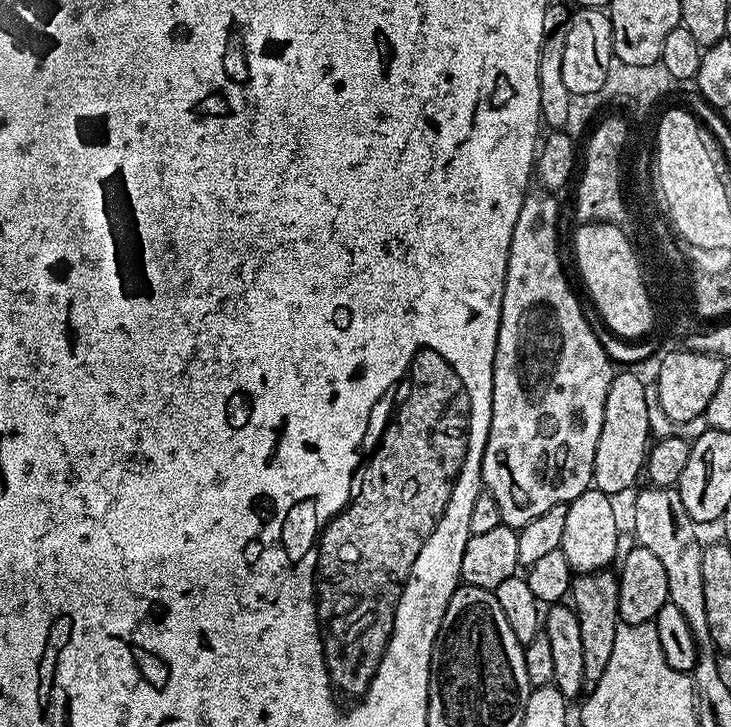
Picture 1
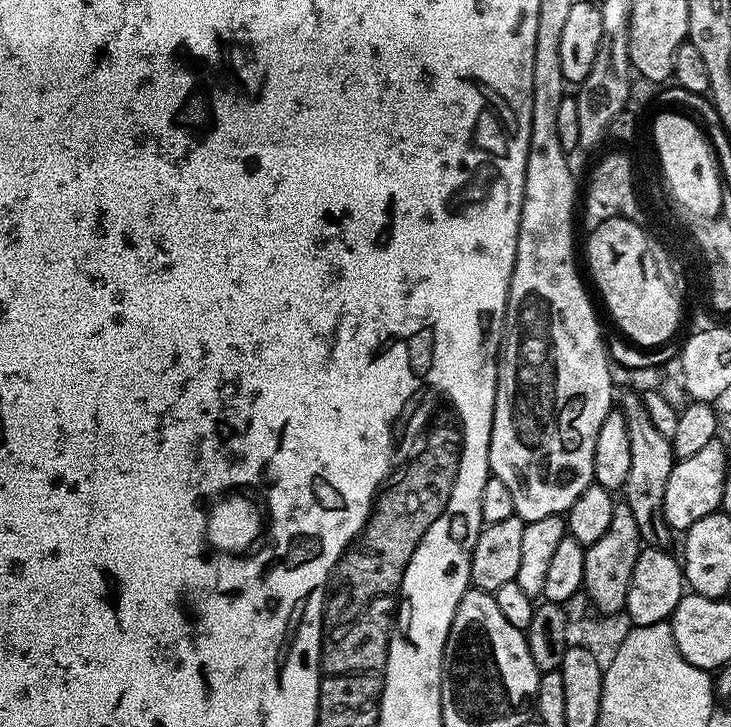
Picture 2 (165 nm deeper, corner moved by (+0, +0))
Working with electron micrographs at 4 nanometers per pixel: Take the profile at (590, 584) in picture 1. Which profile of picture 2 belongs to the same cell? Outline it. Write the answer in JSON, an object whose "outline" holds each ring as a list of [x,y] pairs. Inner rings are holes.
{"outline":[[[617,502],[614,506],[614,518],[610,518],[610,526],[598,542],[587,545],[584,553],[584,586],[583,595],[592,599],[592,604],[600,614],[625,611],[630,590],[630,578],[634,574],[634,562],[640,557],[642,541],[638,522],[634,522],[634,514],[630,514],[630,506]]]}

